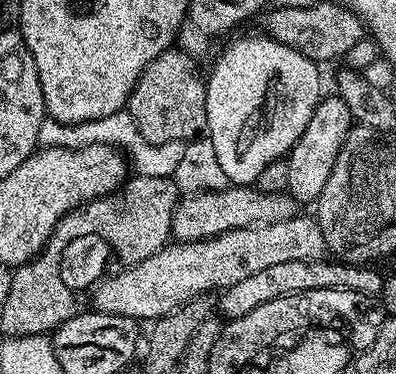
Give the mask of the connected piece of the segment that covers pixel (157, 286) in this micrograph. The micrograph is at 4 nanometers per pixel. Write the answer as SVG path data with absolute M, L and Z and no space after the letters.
M300 212L285 222L262 222L258 226L227 230L203 242L166 245L137 266L125 266L117 269L117 274L109 273L101 278L91 291L92 302L96 305L93 307L101 314L155 320L174 312L192 298L212 292L208 290L223 292L246 280L246 276L255 276L274 264L290 260L325 260L328 253L319 222Z

